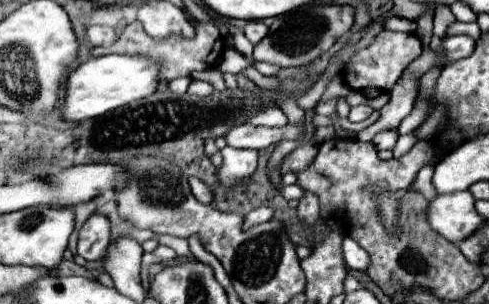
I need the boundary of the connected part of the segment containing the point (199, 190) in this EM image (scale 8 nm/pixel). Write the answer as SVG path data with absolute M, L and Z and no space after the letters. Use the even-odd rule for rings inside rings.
M188 177L188 183L190 183L190 189L192 189L192 195L194 195L200 203L206 203L206 205L212 203L212 193L210 193L210 189L208 189L200 179Z

